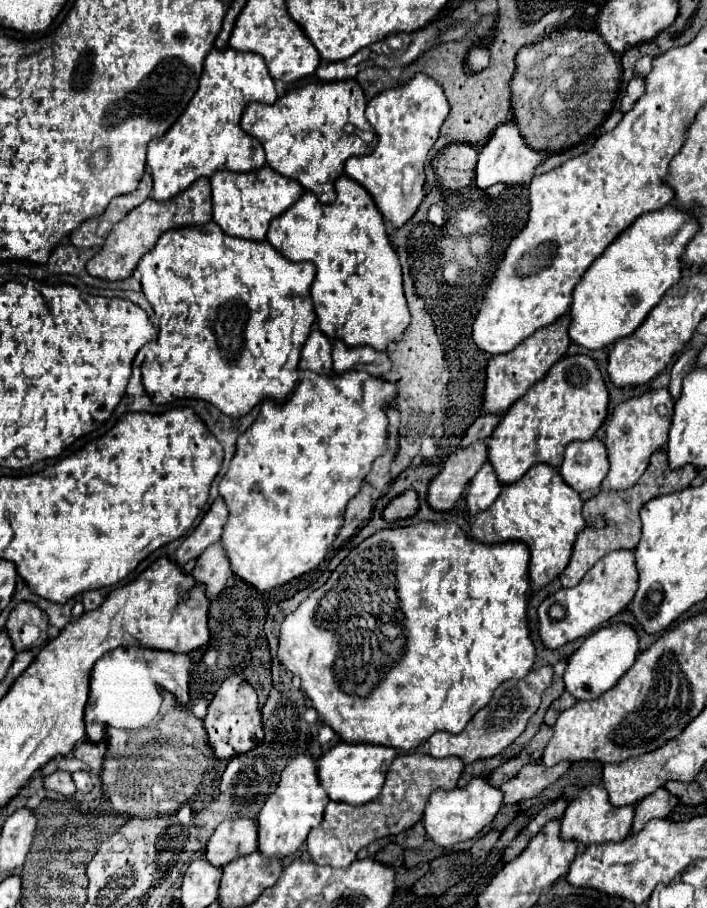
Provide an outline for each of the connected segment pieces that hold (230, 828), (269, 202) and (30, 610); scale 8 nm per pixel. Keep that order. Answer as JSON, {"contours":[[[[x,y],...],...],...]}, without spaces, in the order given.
{"contours":[[[[233,818],[221,822],[205,848],[205,860],[211,866],[223,868],[239,856],[257,850],[257,826],[249,818]]],[[[265,166],[247,174],[219,170],[211,176],[209,182],[213,188],[213,220],[225,234],[247,240],[265,240],[271,220],[291,208],[303,194],[301,184],[287,180],[285,176],[271,172],[271,168]]],[[[21,602],[21,604],[17,604],[17,608],[9,614],[9,620],[7,620],[7,624],[5,624],[5,632],[9,634],[15,652],[25,650],[23,644],[21,644],[21,638],[19,638],[19,632],[21,632],[21,628],[23,628],[23,624],[37,626],[39,632],[41,632],[41,634],[39,634],[39,640],[37,640],[33,646],[41,646],[41,644],[47,642],[47,614],[41,612],[35,604]]]]}

